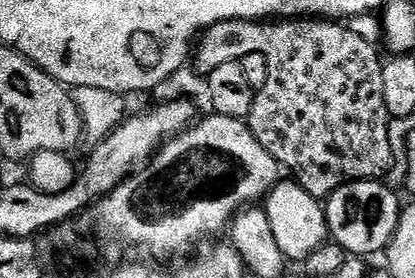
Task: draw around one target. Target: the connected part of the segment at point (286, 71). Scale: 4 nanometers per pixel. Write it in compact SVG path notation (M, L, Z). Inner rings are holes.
M280 18L275 22L263 20L223 20L214 26L204 29L198 40L198 48L204 52L228 52L224 54L243 54L245 52L261 52L266 58L266 66L270 66L270 78L266 78L266 86L256 92L256 100L252 103L250 114L246 118L248 129L266 146L266 150L276 159L281 169L292 171L291 179L306 189L315 200L327 201L344 184L352 180L380 180L393 171L392 165L392 128L390 117L386 110L386 97L382 90L382 70L384 60L379 56L377 45L366 42L366 38L358 38L351 27L344 28L340 22L328 18Z

